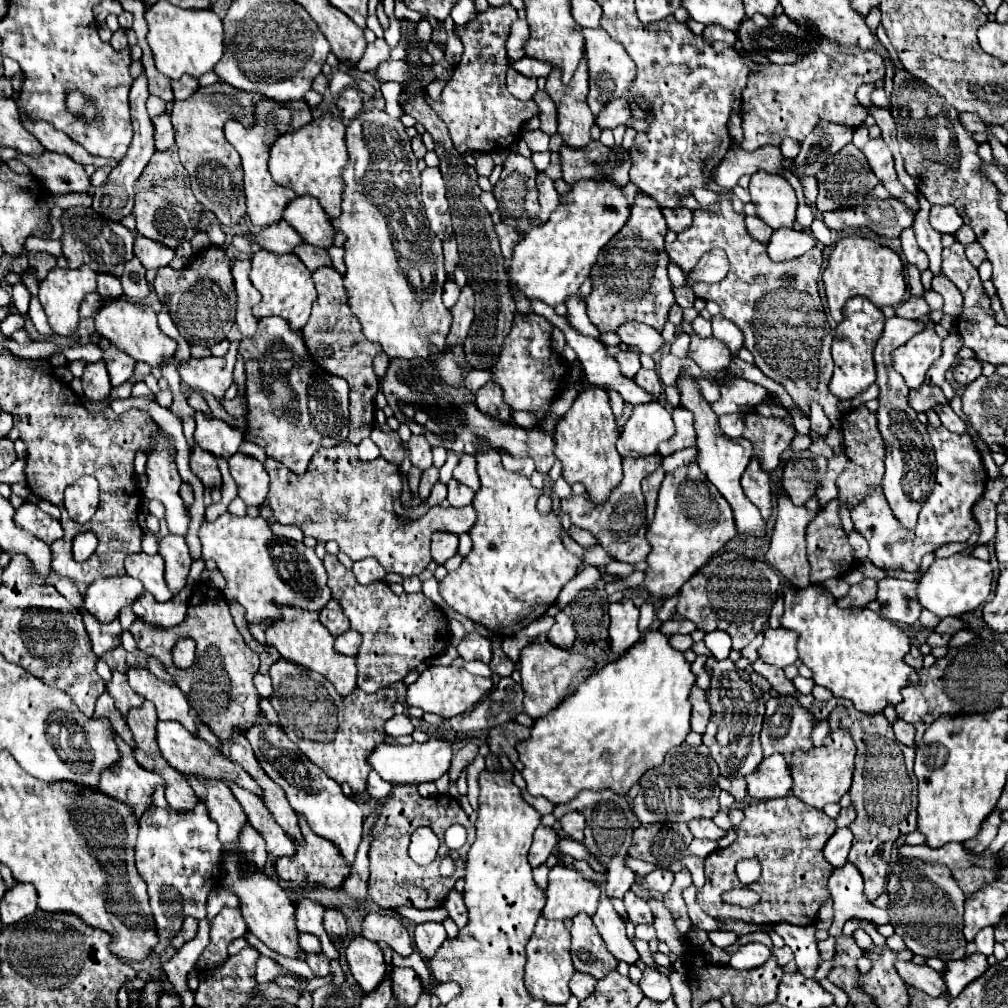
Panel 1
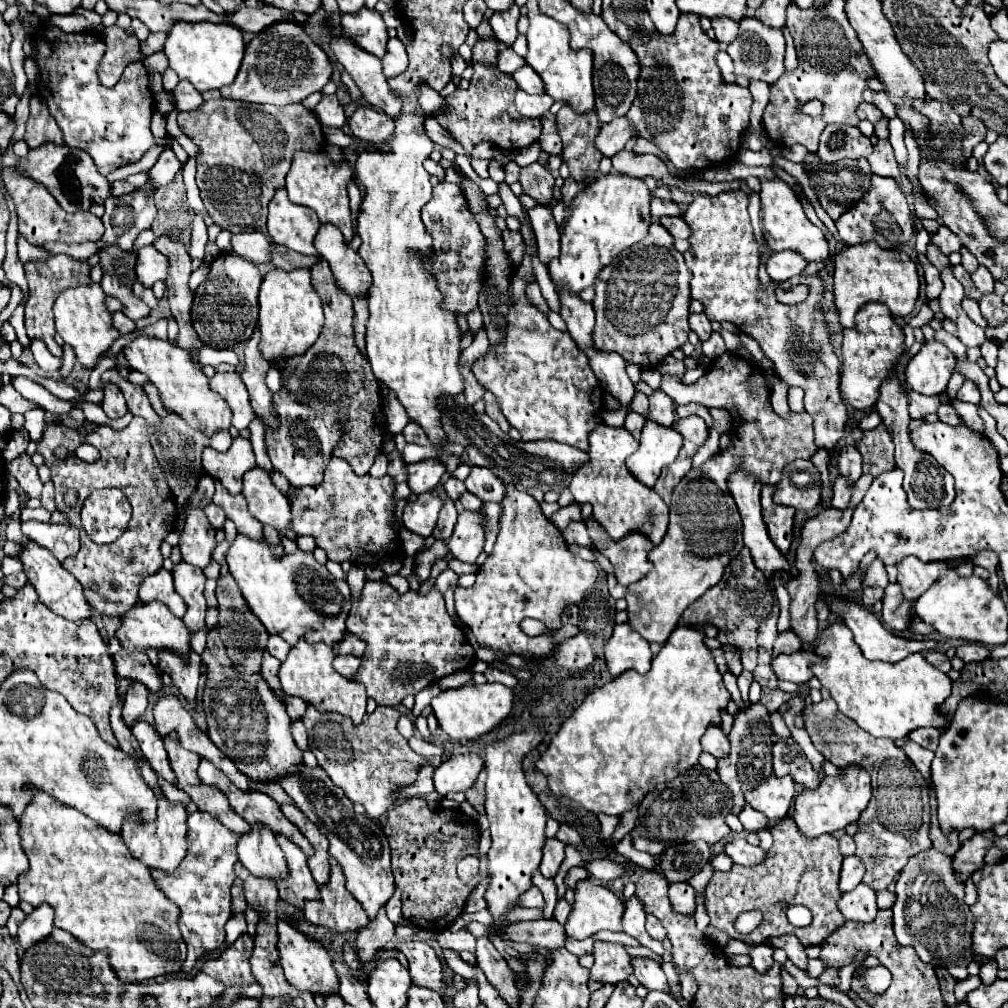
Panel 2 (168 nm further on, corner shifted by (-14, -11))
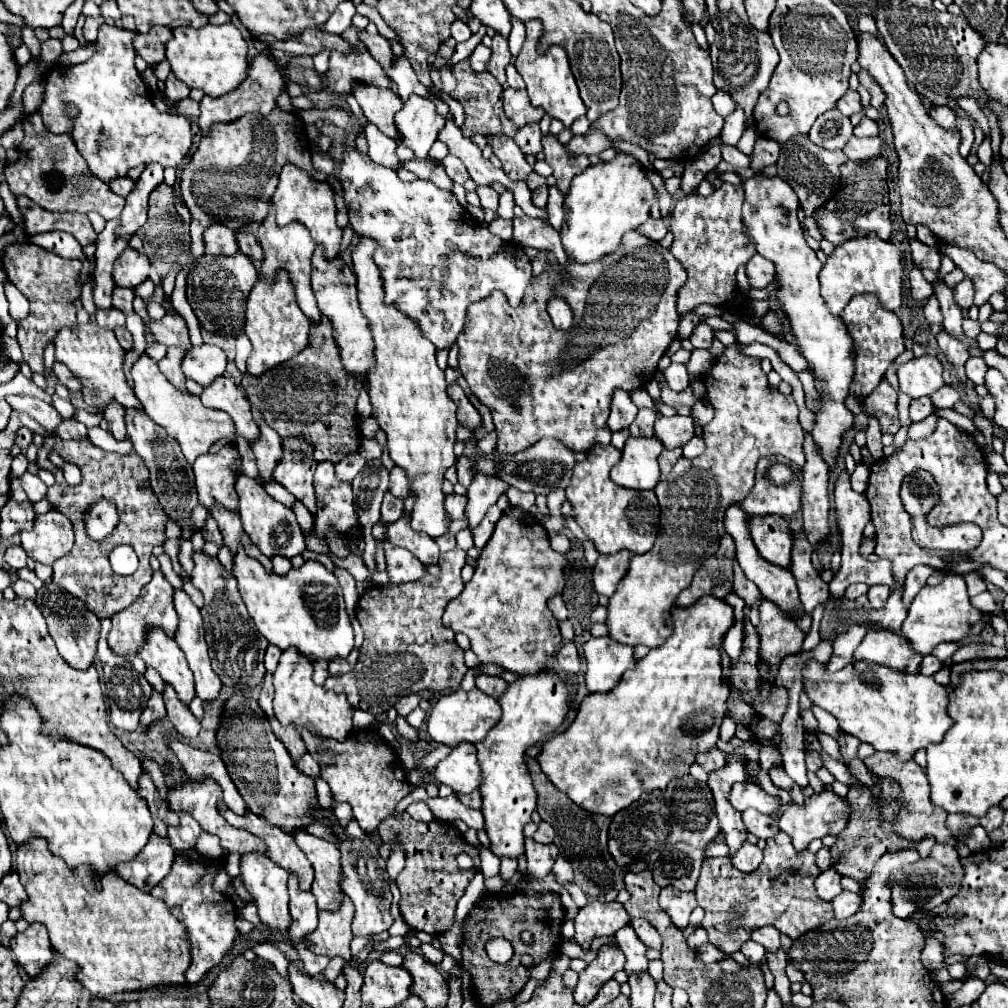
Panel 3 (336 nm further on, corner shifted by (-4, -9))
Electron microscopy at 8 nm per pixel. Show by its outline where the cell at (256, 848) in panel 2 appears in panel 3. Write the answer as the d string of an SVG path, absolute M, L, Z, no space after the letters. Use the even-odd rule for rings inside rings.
M244 854L244 858L240 858L240 874L244 880L246 890L254 896L254 904L258 906L258 916L260 920L274 928L280 930L282 934L288 932L288 890L286 890L286 882L288 882L288 870L284 870L282 866L276 866L268 856L264 854Z

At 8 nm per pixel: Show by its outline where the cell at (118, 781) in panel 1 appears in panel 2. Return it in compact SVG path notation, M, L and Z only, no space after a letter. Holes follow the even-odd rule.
M158 798L158 818L154 824L134 824L132 820L126 820L126 828L122 828L122 840L130 854L150 870L174 872L174 868L178 868L186 856L186 818L188 814L182 804L172 804L166 798Z

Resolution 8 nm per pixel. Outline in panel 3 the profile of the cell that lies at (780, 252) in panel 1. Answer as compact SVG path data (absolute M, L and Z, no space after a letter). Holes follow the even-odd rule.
M760 254L752 256L746 266L752 288L766 288L774 280L774 270L776 266L772 266L772 262L768 262L766 258L760 258Z

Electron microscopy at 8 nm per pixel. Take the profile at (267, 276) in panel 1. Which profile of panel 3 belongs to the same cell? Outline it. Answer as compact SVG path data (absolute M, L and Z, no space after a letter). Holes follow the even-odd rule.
M276 270L276 278L272 282L258 280L248 296L246 308L246 324L244 332L252 342L252 354L248 358L248 372L252 376L260 376L266 370L294 358L308 344L310 320L304 318L304 312L298 308L292 282L286 270Z

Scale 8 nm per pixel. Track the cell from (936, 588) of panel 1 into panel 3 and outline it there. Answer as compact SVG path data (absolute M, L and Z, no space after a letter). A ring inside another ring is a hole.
M946 574L944 580L938 586L924 586L916 594L912 606L908 608L908 616L902 624L902 634L912 644L914 652L926 656L940 642L960 642L960 640L964 640L972 632L974 624L982 622L984 618L986 616L980 610L976 610L970 602L964 578L956 576L956 574Z

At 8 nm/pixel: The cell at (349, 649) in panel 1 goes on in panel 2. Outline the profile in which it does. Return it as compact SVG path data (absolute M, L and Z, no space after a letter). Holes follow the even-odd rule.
M336 656L334 658L334 670L340 674L340 676L346 676L346 678L352 678L352 674L362 666L362 658L356 658L356 656Z

